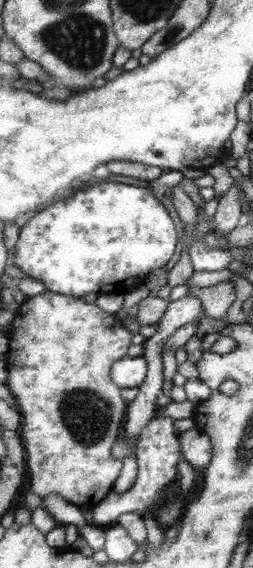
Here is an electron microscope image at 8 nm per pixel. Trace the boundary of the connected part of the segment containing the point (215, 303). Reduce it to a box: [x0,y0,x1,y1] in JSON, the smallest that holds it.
[187,280,235,319]

